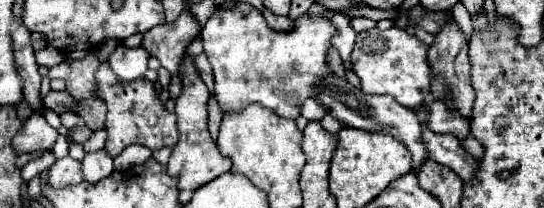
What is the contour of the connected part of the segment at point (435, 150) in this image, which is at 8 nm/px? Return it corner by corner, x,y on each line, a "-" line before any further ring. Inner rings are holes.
419,107
415,113
423,125
425,145
429,147
431,159
453,169
463,181
469,181
477,169
477,159
473,159
471,155
465,155
465,151
461,151
461,143
455,135
437,135
437,133
429,131
425,125
425,119
427,119
425,107

